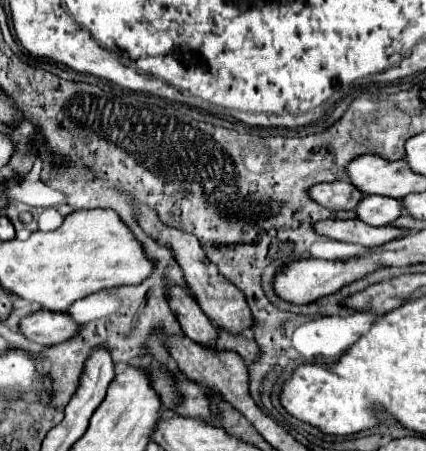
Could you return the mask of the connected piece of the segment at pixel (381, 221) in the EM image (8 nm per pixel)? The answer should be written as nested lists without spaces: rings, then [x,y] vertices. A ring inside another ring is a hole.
[[[366,195],[354,211],[368,225],[378,227],[378,225],[390,225],[392,221],[396,221],[404,213],[404,203],[402,199]]]

